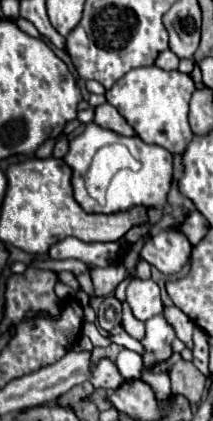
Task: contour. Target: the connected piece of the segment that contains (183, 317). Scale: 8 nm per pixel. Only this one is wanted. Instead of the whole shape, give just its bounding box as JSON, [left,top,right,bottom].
[164,305,194,349]

